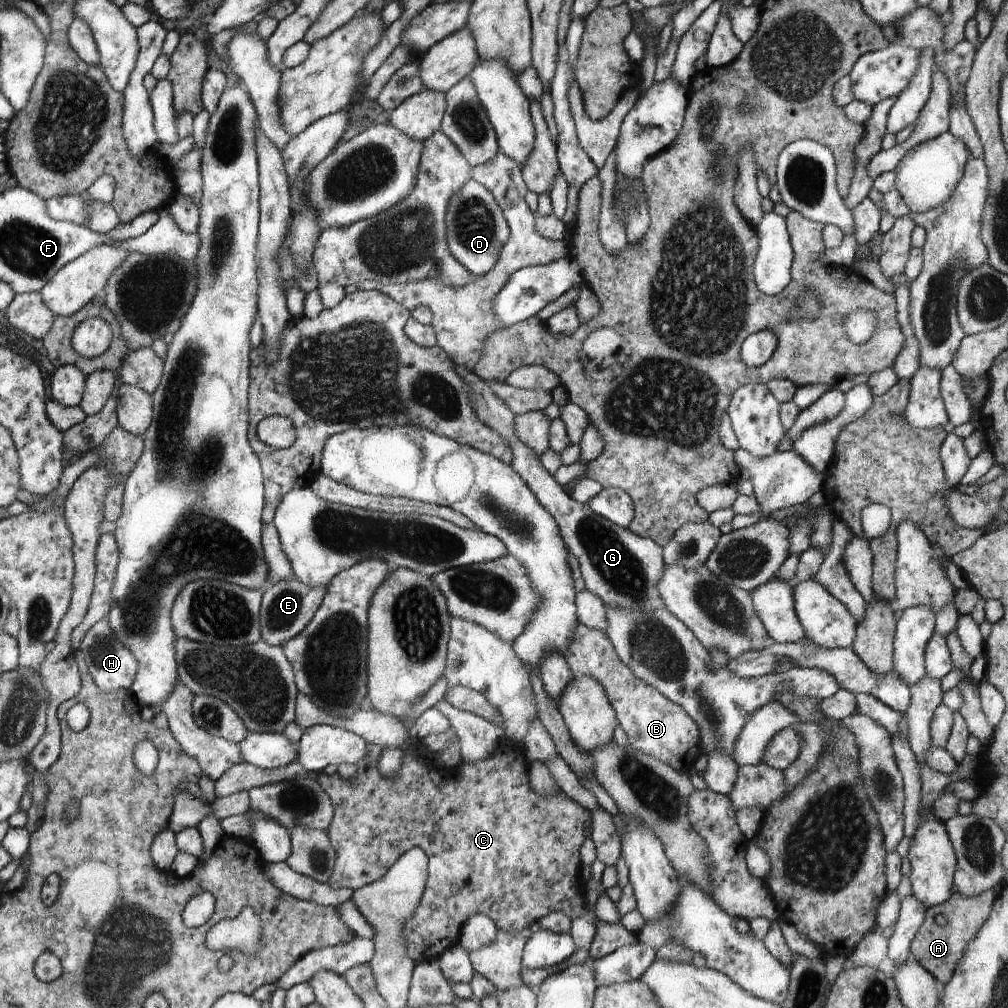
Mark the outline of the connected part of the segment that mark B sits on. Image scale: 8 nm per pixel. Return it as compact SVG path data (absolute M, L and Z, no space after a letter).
M578 621L578 626L574 630L574 638L570 640L570 646L566 646L563 657L566 659L568 668L572 673L572 679L576 680L576 678L582 678L582 676L590 676L604 688L607 699L615 710L618 724L626 732L629 743L636 750L649 754L652 758L666 763L674 770L689 772L696 759L702 754L701 734L696 722L686 714L686 710L682 706L660 694L654 686L646 684L640 678L636 678L634 673L621 662L607 633L600 632L600 630L590 630L590 628L586 628L584 624Z

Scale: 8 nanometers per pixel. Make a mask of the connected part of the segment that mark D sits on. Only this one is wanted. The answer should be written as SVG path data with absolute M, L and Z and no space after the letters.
M474 179L468 180L454 198L450 198L450 206L446 212L446 246L450 254L474 276L488 274L498 258L506 242L510 238L510 228L506 217L490 190Z

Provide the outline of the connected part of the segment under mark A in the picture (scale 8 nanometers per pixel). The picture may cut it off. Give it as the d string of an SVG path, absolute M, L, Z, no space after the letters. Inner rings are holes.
M988 890L986 894L974 898L966 898L954 891L948 902L926 909L924 922L910 944L910 952L916 958L916 962L920 962L924 970L928 970L935 980L942 984L950 982L960 958L966 954L970 940L974 940L978 930L984 926L996 897L994 890ZM936 916L944 916L946 924L940 926L936 922Z

